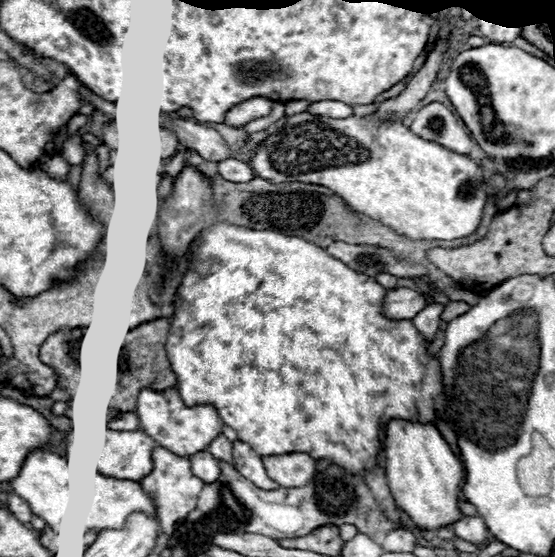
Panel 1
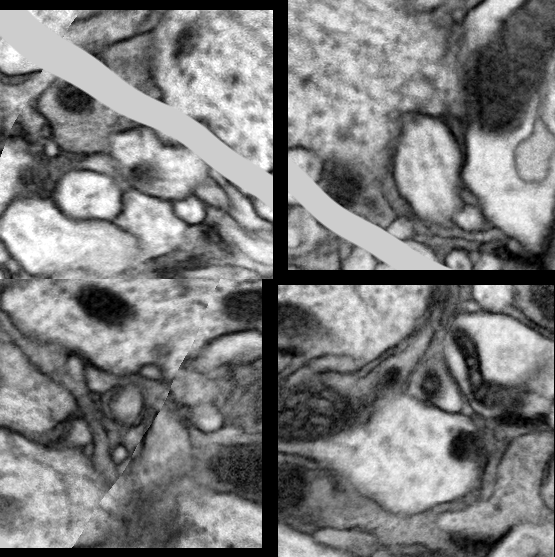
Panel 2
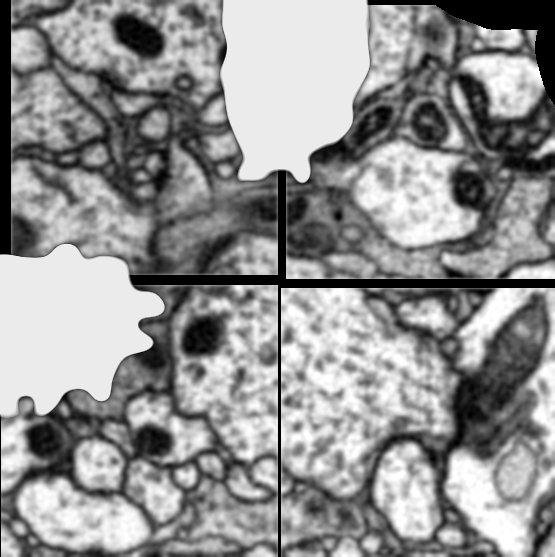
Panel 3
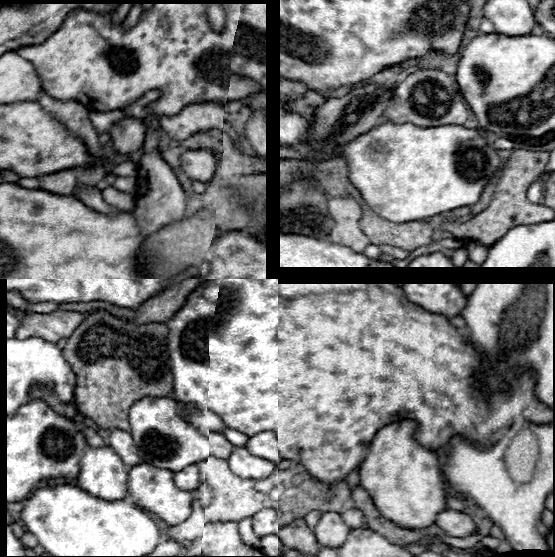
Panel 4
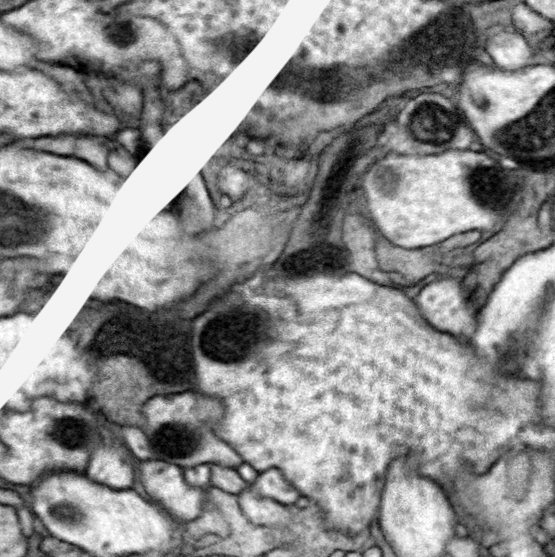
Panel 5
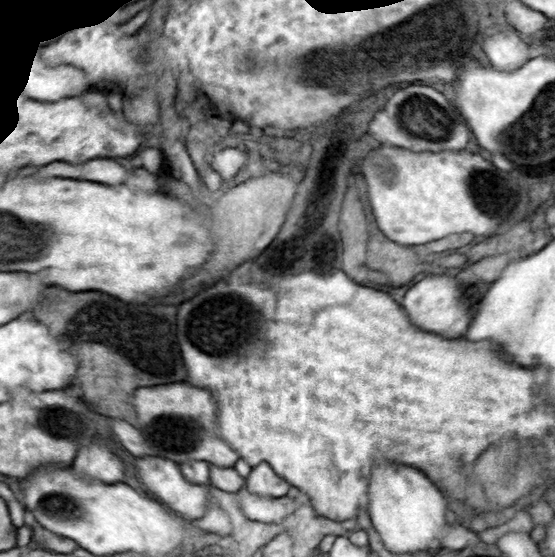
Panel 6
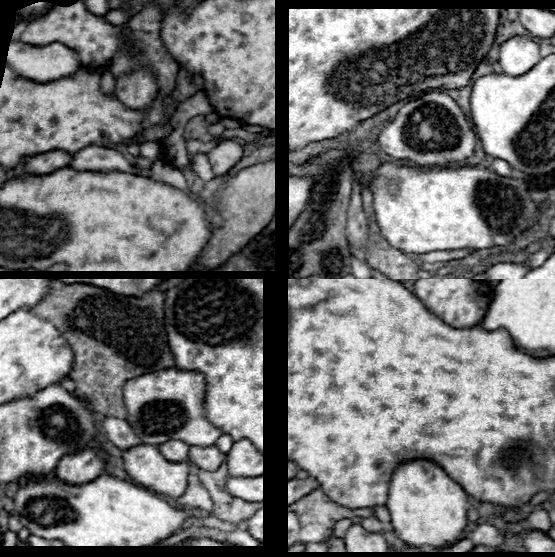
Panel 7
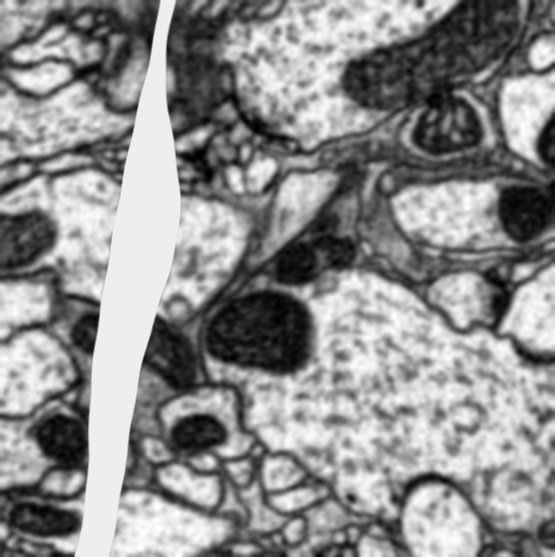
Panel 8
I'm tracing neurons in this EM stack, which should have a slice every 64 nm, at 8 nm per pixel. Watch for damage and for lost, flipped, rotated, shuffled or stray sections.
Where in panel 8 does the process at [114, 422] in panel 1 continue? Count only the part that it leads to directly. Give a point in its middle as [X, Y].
[155, 449]

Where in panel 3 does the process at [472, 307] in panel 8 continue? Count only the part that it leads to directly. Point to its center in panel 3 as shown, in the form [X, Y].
[431, 313]

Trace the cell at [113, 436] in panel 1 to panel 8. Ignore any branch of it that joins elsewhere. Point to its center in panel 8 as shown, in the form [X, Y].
[60, 481]

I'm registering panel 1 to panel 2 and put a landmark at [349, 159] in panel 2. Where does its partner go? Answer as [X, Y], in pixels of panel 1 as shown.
[340, 467]

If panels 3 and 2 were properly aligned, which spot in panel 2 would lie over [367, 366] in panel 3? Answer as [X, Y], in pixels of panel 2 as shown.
[388, 45]

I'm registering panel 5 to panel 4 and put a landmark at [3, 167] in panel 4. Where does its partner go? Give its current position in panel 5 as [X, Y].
[5, 128]

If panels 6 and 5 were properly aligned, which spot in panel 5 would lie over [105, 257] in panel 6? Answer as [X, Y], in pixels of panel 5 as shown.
[128, 269]

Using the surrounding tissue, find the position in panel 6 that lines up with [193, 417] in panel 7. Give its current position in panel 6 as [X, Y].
[213, 436]

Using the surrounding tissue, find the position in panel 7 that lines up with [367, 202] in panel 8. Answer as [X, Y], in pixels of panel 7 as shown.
[354, 209]

